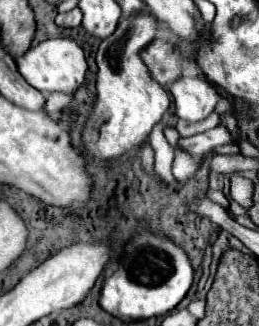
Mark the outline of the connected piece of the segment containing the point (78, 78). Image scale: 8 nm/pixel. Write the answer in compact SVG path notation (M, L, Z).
M68 37L48 39L48 41L34 45L22 57L18 57L16 63L18 63L18 71L22 73L22 77L42 93L52 93L52 91L72 93L84 83L86 71L88 71L84 49L74 39L68 39Z

